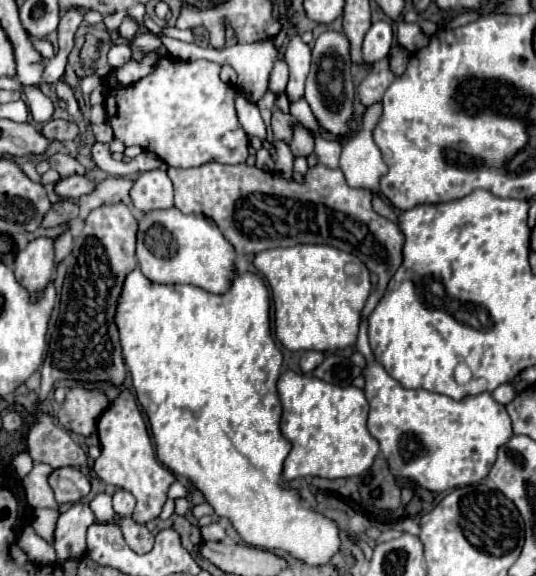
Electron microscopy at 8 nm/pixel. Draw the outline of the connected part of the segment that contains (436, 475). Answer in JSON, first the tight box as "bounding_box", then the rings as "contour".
{"bounding_box":[355,322,513,492],"contour":[[[365,322],[359,330],[355,348],[367,360],[367,368],[363,370],[365,396],[369,402],[367,428],[379,442],[389,472],[393,476],[411,478],[431,492],[445,492],[481,482],[491,470],[491,464],[495,464],[495,452],[499,446],[513,436],[505,406],[497,404],[489,392],[453,400],[445,394],[423,388],[403,388],[383,370],[375,356],[371,356]]]}

